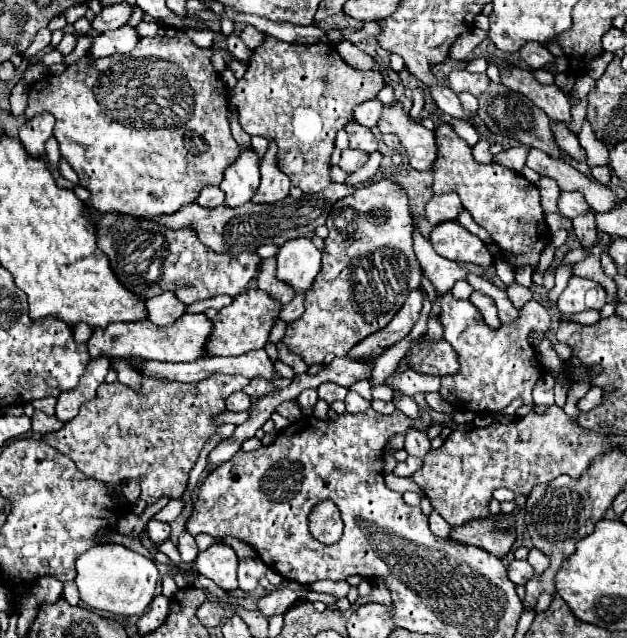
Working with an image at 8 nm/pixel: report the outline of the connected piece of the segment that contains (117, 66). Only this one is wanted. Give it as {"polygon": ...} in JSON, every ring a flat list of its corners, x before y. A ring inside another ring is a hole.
{"polygon":[[159,30,159,34,151,36,151,38,141,38,141,42,137,44,137,48,131,50,131,54,127,56,109,56,107,58,99,58,95,62,87,62,87,58,81,58,77,64,65,68,63,74,53,76,47,74,43,76,39,82,35,82,29,88,29,106,25,110,25,118,31,118,43,110,51,112,55,117,54,137,56,138,61,156,67,158,67,162,73,166,73,170,79,176,79,184,89,190,91,198,89,204,99,210,99,212,121,212,121,214,131,214,137,218,153,218,153,216,161,216,161,214,175,214,181,206,195,202,195,198,199,196,201,188,205,186,219,186,223,180,223,172,225,168,237,160,239,156,239,146,235,144,231,130,229,130,229,120,227,120,227,86,221,80,221,76,215,72,213,64,211,64,211,56,213,50,205,50,205,48,197,48,183,30]]}

